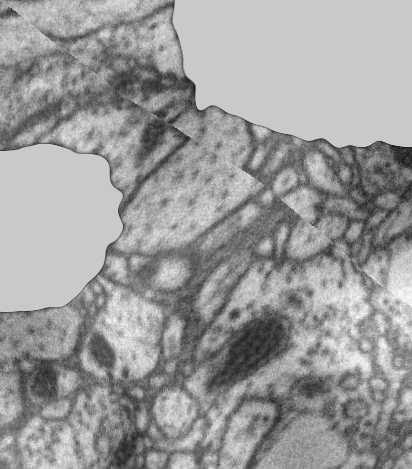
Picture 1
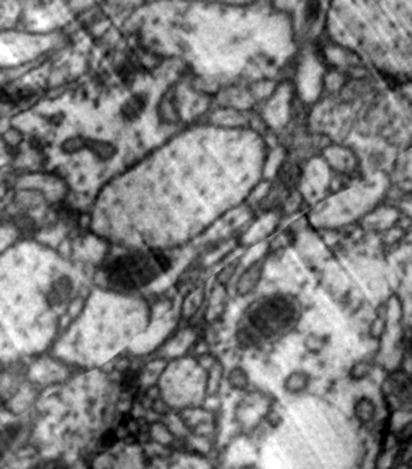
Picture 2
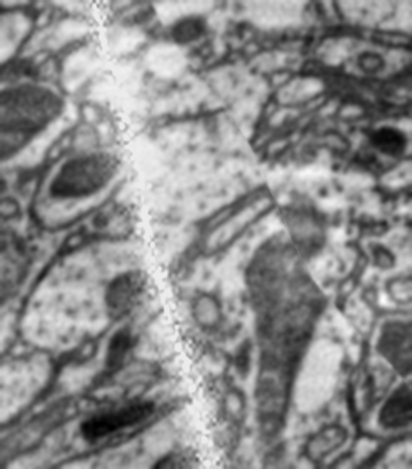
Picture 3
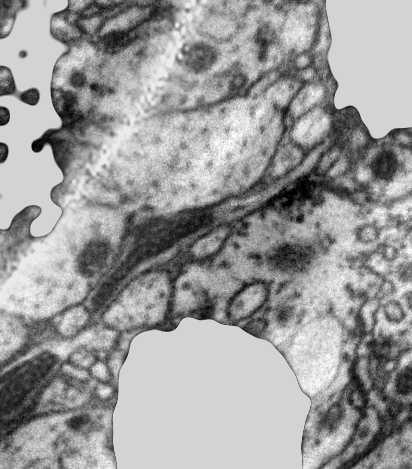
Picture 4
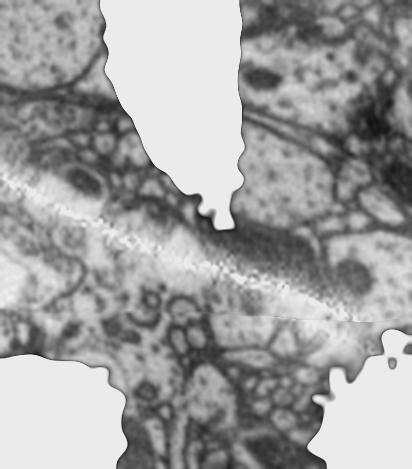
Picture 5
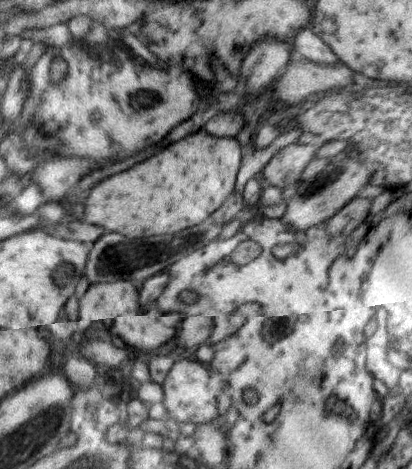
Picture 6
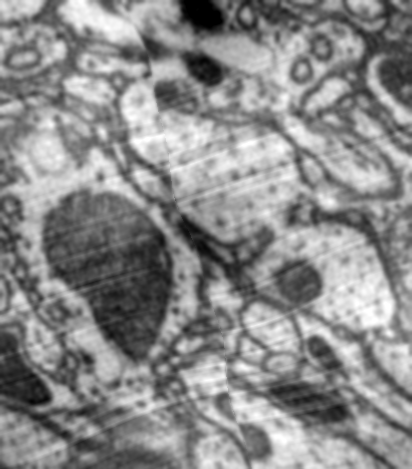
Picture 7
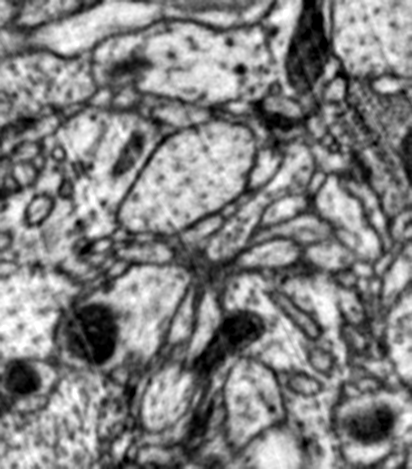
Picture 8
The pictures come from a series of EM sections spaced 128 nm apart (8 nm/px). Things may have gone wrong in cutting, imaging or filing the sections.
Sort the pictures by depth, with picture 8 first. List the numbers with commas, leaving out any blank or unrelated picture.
8, 1, 2, 6, 5, 4, 3, 7

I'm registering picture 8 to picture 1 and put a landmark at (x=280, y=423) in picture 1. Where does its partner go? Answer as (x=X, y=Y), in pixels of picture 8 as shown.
(x=275, y=404)

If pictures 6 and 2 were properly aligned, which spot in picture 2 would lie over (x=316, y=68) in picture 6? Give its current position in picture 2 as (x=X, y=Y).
(x=328, y=64)

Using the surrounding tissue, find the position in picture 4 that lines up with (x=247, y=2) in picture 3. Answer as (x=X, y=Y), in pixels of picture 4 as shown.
(x=271, y=21)

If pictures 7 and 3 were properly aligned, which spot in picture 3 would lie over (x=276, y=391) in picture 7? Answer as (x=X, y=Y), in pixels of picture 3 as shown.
(x=161, y=403)

